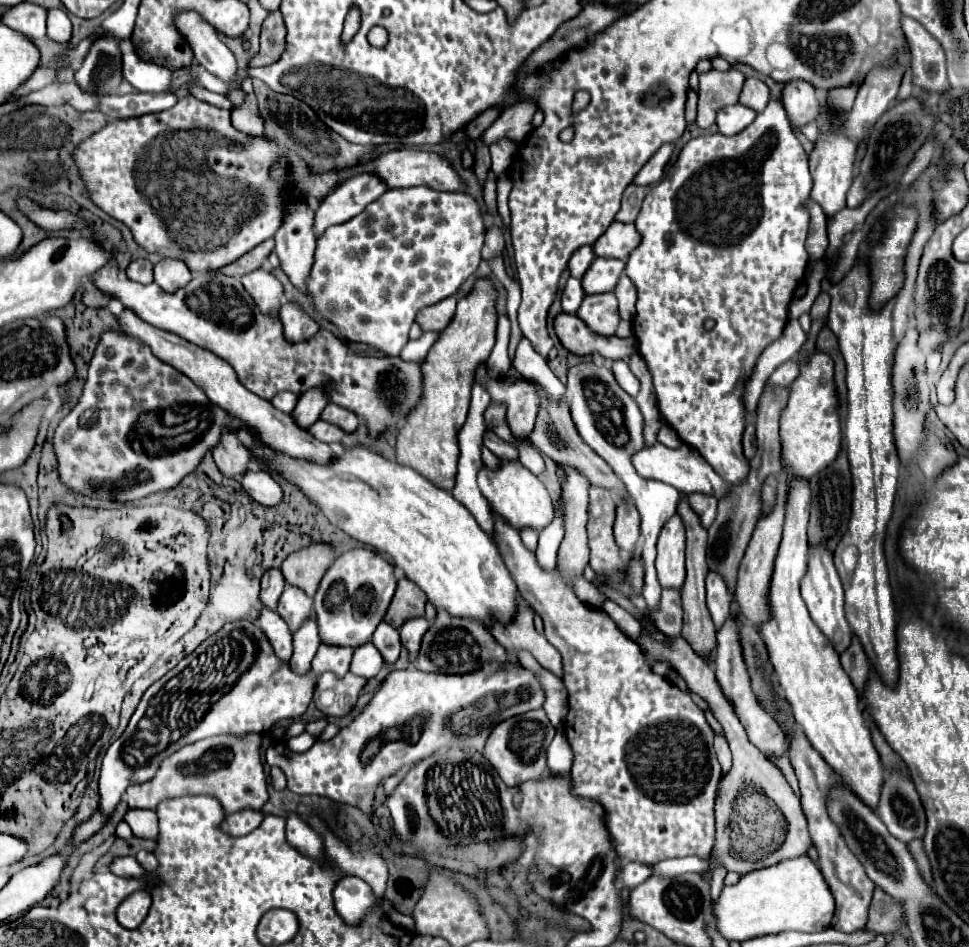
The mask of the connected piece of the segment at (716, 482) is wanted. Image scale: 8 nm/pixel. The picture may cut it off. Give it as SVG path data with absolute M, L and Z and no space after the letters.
M656 443L636 453L636 457L632 457L632 463L642 477L668 483L676 487L682 495L690 495L698 491L698 493L714 495L716 499L728 497L728 485L718 477L718 473L708 465L708 461L704 461L704 457L700 457L700 453L696 453L696 449L692 449L690 445L682 445L680 449L668 449L666 445Z

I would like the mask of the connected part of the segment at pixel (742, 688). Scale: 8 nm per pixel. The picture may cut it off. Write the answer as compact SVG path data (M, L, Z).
M732 617L726 619L720 633L716 633L718 647L716 647L716 677L720 681L720 687L724 689L724 695L728 701L732 701L732 707L736 709L736 715L744 729L748 731L750 741L770 759L770 755L782 755L784 753L784 737L776 737L776 725L772 725L772 719L764 713L760 705L756 705L756 699L752 697L752 687L748 685L748 673L744 669L744 659L740 657L740 645L736 641L736 629L732 629Z

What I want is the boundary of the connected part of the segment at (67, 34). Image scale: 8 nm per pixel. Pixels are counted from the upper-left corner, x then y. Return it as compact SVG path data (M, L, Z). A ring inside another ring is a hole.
M62 9L48 11L48 37L60 45L66 45L72 39L72 21Z

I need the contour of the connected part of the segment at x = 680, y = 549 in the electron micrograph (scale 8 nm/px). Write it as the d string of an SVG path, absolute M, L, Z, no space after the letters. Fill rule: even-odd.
M674 515L662 529L658 537L658 557L656 557L656 571L662 589L682 589L686 579L686 565L684 565L684 523L678 515Z

